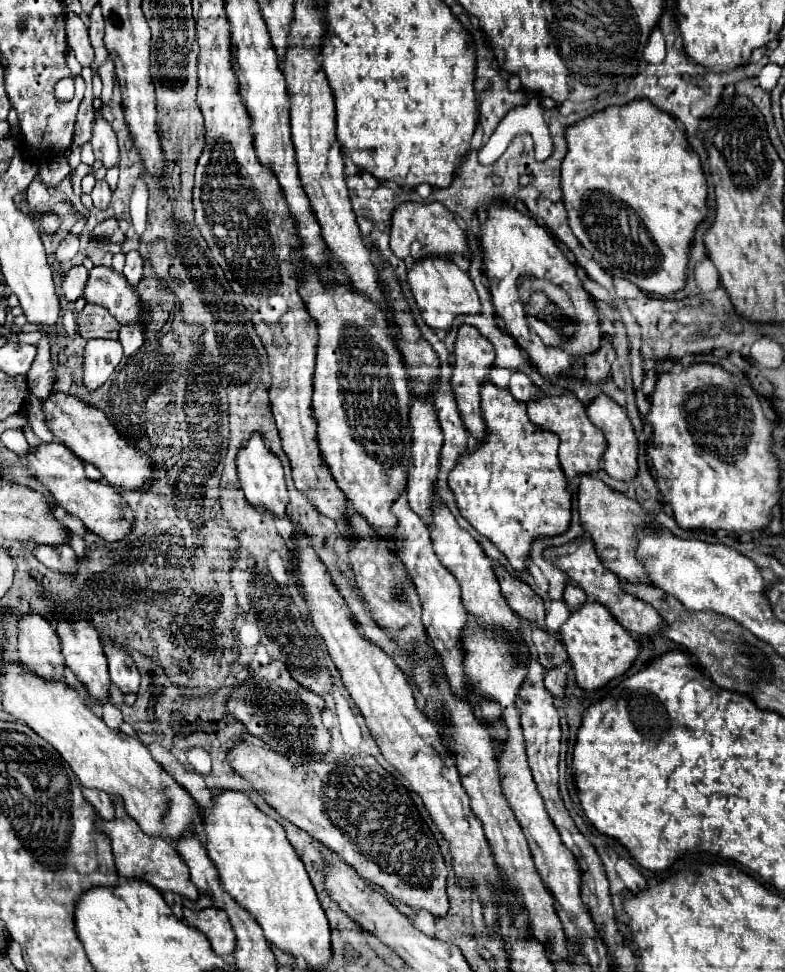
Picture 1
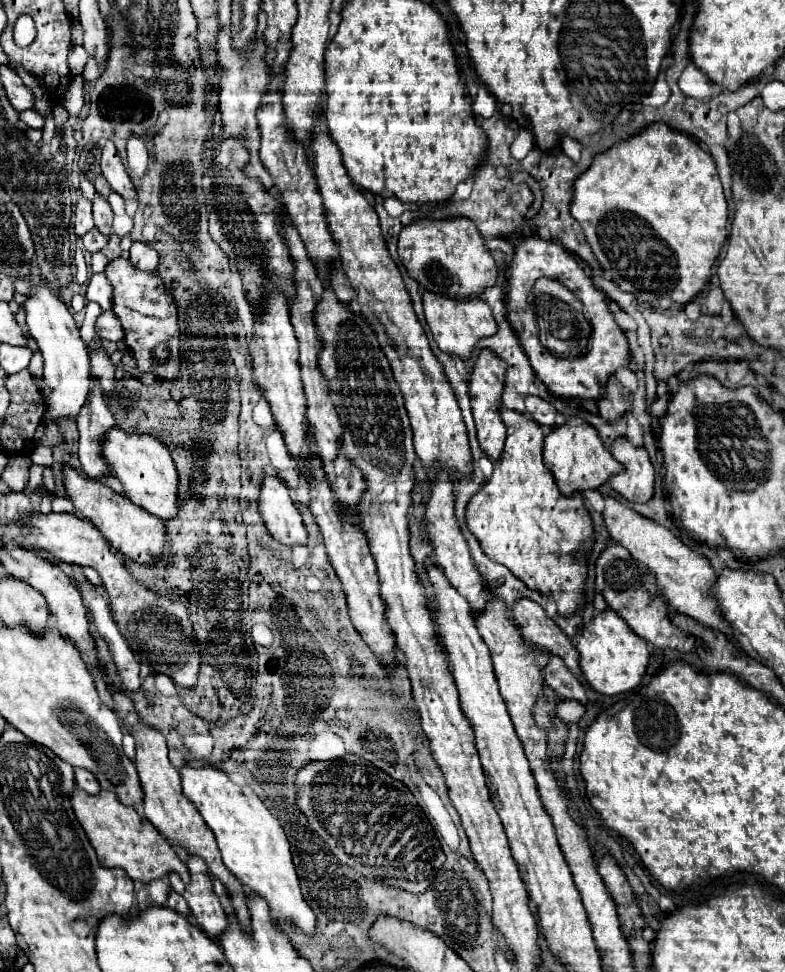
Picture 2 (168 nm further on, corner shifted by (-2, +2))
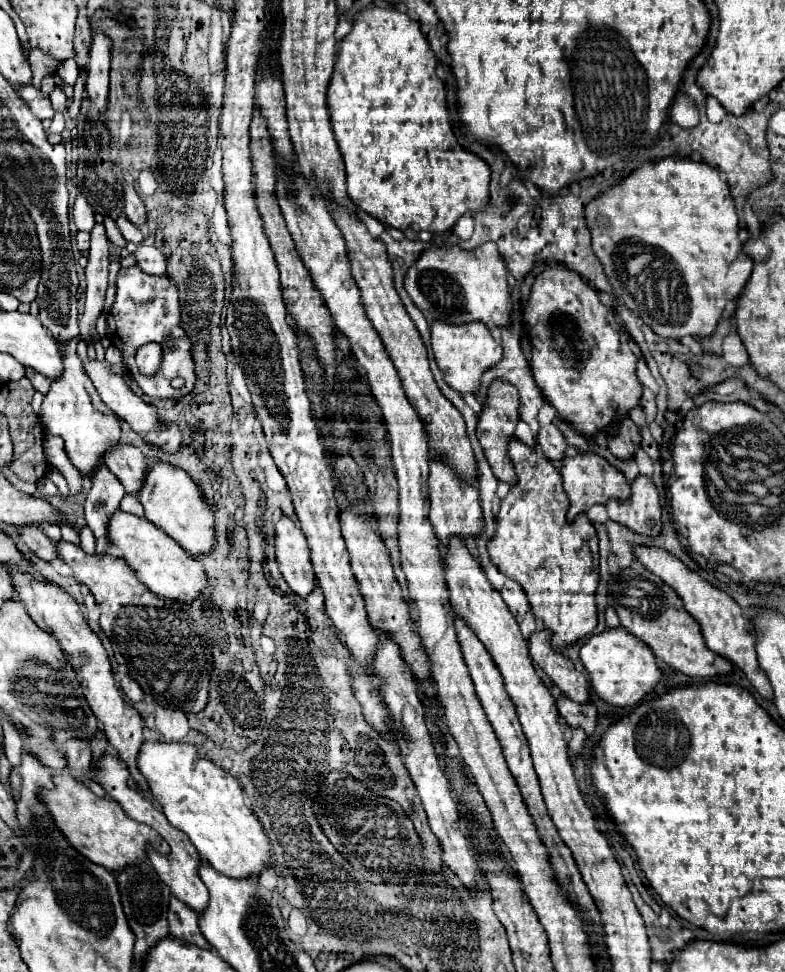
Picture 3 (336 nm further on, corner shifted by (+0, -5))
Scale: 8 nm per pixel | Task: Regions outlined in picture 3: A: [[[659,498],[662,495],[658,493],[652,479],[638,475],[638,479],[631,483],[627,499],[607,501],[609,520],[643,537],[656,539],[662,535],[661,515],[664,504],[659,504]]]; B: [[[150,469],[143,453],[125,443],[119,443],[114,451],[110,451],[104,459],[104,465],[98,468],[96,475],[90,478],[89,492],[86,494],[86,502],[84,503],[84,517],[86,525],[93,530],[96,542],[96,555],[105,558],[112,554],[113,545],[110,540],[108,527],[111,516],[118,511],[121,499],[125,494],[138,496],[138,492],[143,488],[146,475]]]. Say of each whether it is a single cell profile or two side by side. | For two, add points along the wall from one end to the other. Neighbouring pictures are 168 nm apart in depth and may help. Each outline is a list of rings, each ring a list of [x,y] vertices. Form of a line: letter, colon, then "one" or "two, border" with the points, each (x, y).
A: one
B: two, border (104, 465), (116, 479), (126, 493)

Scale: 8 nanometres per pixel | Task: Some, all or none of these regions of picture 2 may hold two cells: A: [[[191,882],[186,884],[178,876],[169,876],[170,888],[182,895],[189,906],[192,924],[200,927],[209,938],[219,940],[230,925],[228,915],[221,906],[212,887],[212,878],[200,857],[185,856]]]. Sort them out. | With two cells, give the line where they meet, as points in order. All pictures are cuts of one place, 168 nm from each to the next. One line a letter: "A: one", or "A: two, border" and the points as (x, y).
A: one

